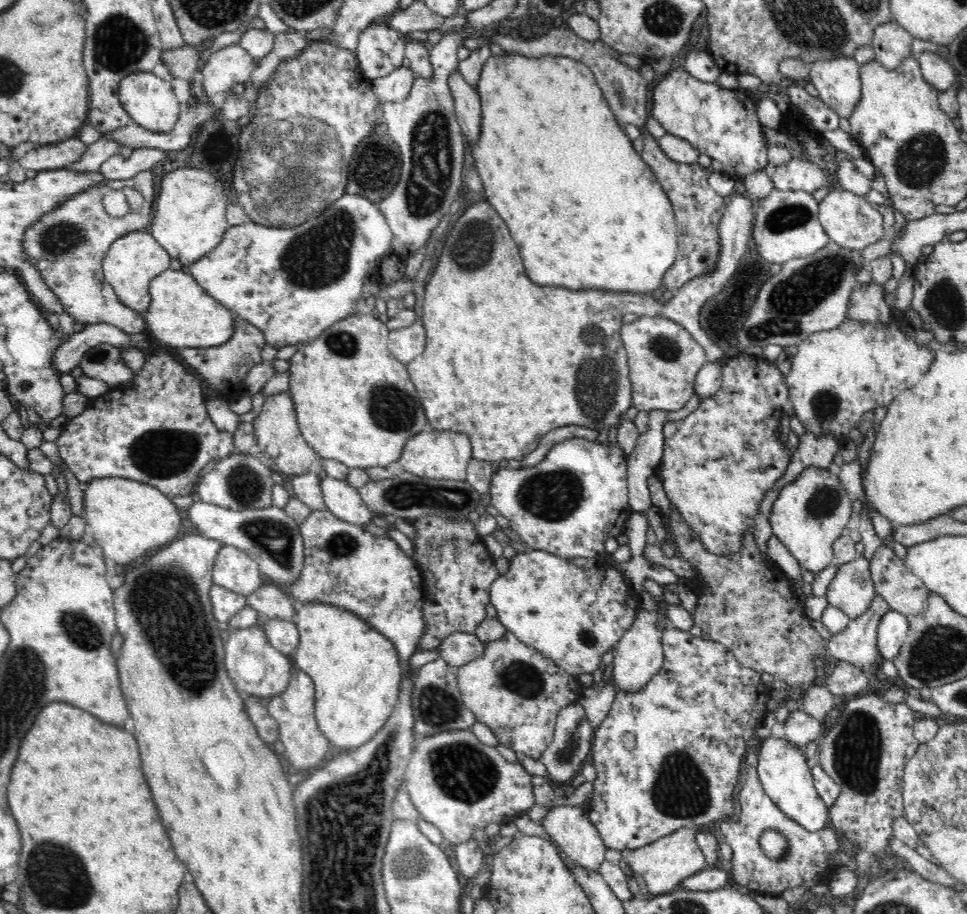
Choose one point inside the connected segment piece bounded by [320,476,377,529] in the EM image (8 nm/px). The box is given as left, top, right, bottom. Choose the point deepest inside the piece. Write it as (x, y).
(342, 500)

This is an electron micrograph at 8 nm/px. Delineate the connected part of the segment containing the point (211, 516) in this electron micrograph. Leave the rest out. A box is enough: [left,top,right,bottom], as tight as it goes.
[190,499,304,589]

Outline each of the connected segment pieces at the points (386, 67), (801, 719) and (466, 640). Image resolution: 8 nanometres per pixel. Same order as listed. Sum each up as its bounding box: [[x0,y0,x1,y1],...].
[[356,19,407,78],[785,710,826,752],[438,632,485,668]]

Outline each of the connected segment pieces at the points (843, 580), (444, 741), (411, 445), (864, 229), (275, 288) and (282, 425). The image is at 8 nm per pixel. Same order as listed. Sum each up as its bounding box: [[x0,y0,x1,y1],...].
[[825,557,876,619],[404,729,535,844],[398,430,473,481],[818,188,884,252],[188,132,400,348],[252,392,320,475]]

